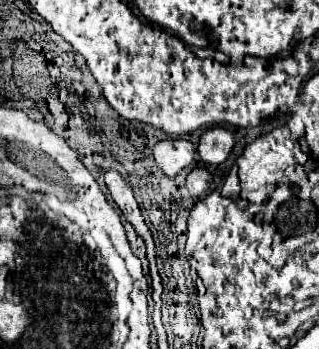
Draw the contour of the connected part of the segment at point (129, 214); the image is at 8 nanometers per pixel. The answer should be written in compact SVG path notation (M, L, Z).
M108 169L108 171L104 173L104 183L106 183L106 187L108 187L108 191L110 191L114 203L120 207L122 215L134 225L134 229L138 231L138 235L143 238L148 260L148 251L155 251L155 245L152 233L150 233L148 225L144 223L142 213L140 213L140 208L141 211L146 211L146 207L140 205L140 203L140 207L138 207L138 203L136 203L136 199L134 199L134 193L132 193L132 187L122 179L122 175L120 175L116 169Z

